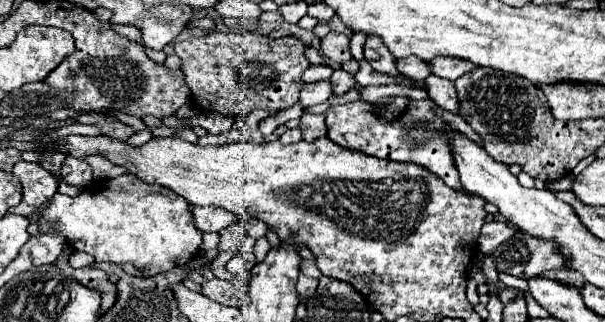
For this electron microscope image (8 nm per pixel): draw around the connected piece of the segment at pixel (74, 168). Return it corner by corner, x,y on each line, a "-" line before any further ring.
66,157
66,161
62,163
62,179
68,185
88,187
92,183
92,169
84,159

